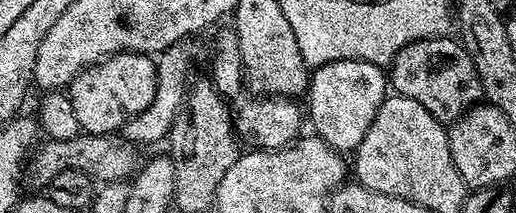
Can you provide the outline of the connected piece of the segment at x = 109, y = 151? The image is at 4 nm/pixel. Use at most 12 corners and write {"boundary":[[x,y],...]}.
{"boundary":[[80,133],[47,139],[29,179],[46,188],[65,169],[103,185],[130,180],[141,163],[133,143]]}

